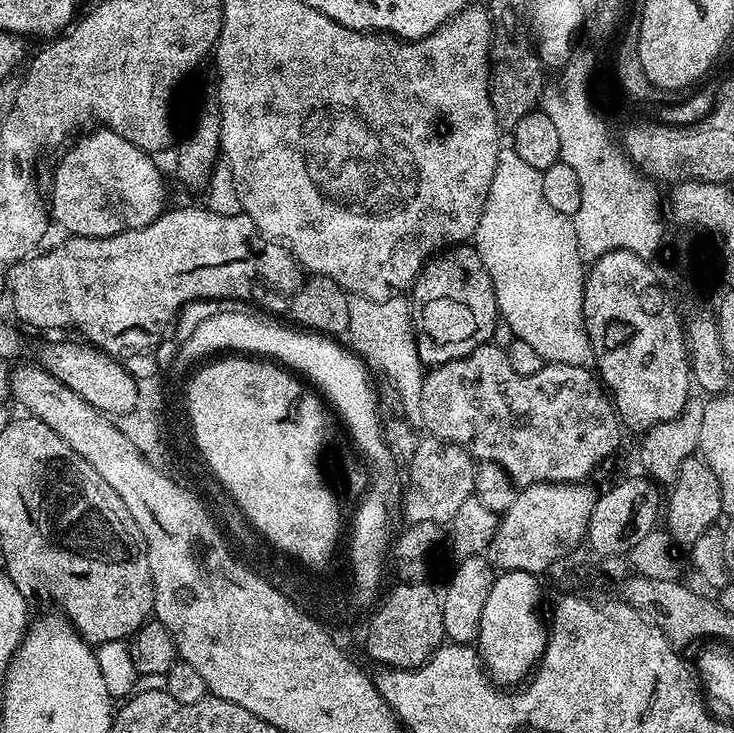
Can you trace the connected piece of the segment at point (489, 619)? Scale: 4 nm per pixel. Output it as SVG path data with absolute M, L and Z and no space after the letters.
M501 571L493 579L492 589L486 598L486 606L482 610L478 651L489 677L497 685L519 685L540 663L540 656L544 653L544 643L548 641L548 634L545 617L544 620L540 617L540 584L536 580L539 579L530 572L505 571Z

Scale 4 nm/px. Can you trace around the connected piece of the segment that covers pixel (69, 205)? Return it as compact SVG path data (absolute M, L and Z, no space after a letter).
M103 126L85 131L75 143L67 149L69 152L52 176L50 216L65 228L65 233L72 236L117 235L129 228L150 226L150 222L165 211L164 180L149 153Z

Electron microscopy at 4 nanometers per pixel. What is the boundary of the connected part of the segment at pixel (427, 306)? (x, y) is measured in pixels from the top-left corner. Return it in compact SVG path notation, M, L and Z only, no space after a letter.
M468 242L441 251L421 268L410 289L410 307L415 331L428 339L423 338L419 341L420 363L424 366L457 360L459 356L469 351L473 342L491 341L493 333L498 328L496 291L492 288L492 280L484 268L480 253Z

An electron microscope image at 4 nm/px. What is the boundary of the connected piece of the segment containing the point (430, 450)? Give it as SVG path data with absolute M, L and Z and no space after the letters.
M425 435L425 440L411 449L412 462L406 470L406 487L404 492L404 516L408 524L418 522L434 522L444 526L452 519L452 515L473 495L474 472L477 461L464 448L451 444L437 436Z

